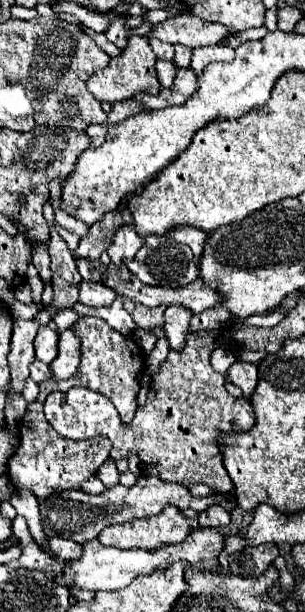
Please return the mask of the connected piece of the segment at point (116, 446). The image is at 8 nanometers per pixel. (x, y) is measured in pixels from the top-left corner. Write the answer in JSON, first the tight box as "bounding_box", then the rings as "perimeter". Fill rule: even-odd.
{"bounding_box":[45,331,255,491],"perimeter":[[[199,331],[189,335],[183,351],[171,351],[161,371],[153,377],[145,409],[139,409],[131,423],[121,421],[115,405],[105,395],[85,387],[53,391],[45,401],[45,417],[51,427],[67,439],[109,437],[113,443],[111,457],[115,461],[135,451],[145,475],[157,475],[173,483],[205,483],[211,489],[233,491],[233,481],[223,465],[219,439],[223,435],[249,431],[255,425],[255,415],[249,399],[237,399],[225,391],[225,375],[217,373],[209,363],[209,353],[215,349],[215,343],[220,342],[225,348],[229,344],[229,337],[223,331]]]}

